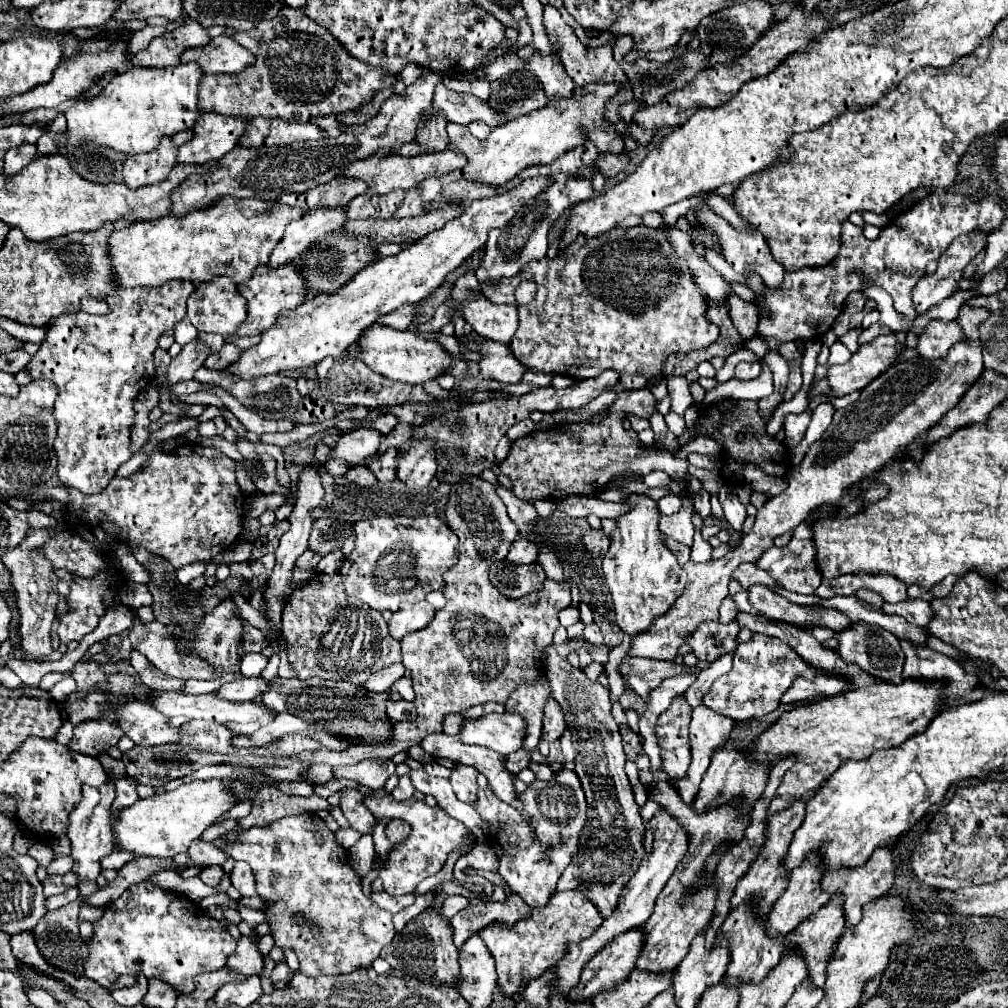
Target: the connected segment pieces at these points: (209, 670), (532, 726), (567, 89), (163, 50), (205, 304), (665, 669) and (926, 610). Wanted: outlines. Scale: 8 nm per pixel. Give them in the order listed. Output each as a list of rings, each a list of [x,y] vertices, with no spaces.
[[[134,621],[134,627],[130,629],[130,643],[136,651],[144,653],[152,665],[156,665],[166,675],[178,677],[178,679],[218,679],[214,667],[208,663],[202,663],[202,659],[186,659],[186,655],[178,655],[174,651],[174,641],[168,639],[166,629],[162,623],[152,621],[150,625]]]
[[[542,677],[542,683],[534,683],[534,687],[518,687],[508,701],[506,711],[518,713],[526,721],[526,735],[524,735],[524,751],[532,753],[538,747],[542,735],[542,717],[544,717],[544,703],[550,695],[550,683]]]
[[[536,53],[530,59],[528,69],[534,71],[534,75],[544,85],[548,99],[560,101],[560,99],[572,99],[574,97],[574,81],[566,75],[558,57],[556,59],[540,57],[540,53]]]
[[[188,15],[184,25],[176,31],[166,31],[160,37],[154,37],[150,45],[132,57],[134,67],[172,67],[180,63],[180,55],[190,47],[202,47],[210,43],[208,31]]]
[[[226,277],[212,279],[208,283],[198,283],[188,299],[188,315],[186,319],[198,329],[206,333],[220,333],[220,335],[232,335],[238,325],[246,319],[246,299],[238,293],[234,281]]]
[[[624,657],[618,665],[618,673],[626,679],[630,689],[634,689],[646,701],[646,693],[650,693],[652,687],[658,687],[658,683],[662,683],[662,679],[668,679],[670,675],[686,673],[686,665],[674,665],[642,657]]]
[[[914,599],[914,601],[902,601],[902,603],[884,603],[882,607],[886,613],[894,613],[904,617],[908,623],[918,625],[918,627],[926,627],[932,611],[930,611],[930,603],[924,599]]]

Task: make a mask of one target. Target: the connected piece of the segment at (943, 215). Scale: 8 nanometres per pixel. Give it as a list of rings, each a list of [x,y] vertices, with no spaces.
[[[928,195],[916,201],[906,213],[900,215],[900,225],[890,223],[882,227],[876,241],[868,241],[862,229],[850,221],[842,223],[840,253],[834,261],[822,267],[800,267],[786,271],[780,287],[770,289],[764,285],[762,293],[754,293],[754,305],[758,311],[756,337],[768,345],[768,351],[778,353],[778,347],[796,339],[812,339],[826,333],[832,321],[842,313],[844,301],[852,291],[864,291],[866,287],[882,287],[894,299],[894,307],[908,320],[914,321],[917,313],[911,299],[914,283],[926,275],[926,265],[938,261],[950,243],[960,235],[982,233],[988,235],[1004,221],[1002,207],[992,199],[984,197],[982,203],[970,207],[958,205],[956,201],[968,201],[964,195]]]

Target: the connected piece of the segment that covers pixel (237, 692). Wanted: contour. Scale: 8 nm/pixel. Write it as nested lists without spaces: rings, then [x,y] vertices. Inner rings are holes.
[[[244,677],[244,679],[236,679],[232,683],[222,685],[214,695],[232,703],[242,703],[266,691],[268,691],[268,683],[262,677]]]

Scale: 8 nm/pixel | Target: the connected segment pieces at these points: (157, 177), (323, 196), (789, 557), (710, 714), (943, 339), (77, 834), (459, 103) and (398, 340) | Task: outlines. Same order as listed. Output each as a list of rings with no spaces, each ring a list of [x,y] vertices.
[[[160,137],[160,143],[154,151],[132,155],[124,161],[124,181],[128,187],[138,189],[144,185],[160,183],[168,177],[178,159],[178,147],[172,137]]]
[[[334,179],[330,183],[318,185],[306,193],[288,193],[278,197],[280,203],[300,207],[304,211],[312,211],[320,207],[336,207],[336,205],[348,205],[350,199],[356,195],[362,195],[368,191],[368,185],[358,179]]]
[[[808,517],[808,523],[800,523],[792,531],[792,539],[784,547],[770,547],[762,559],[758,559],[758,567],[768,571],[776,583],[780,583],[788,591],[812,595],[822,575],[814,567],[814,545],[810,541],[808,525],[814,517]]]
[[[704,705],[694,707],[692,721],[690,721],[692,763],[690,763],[686,777],[682,777],[674,783],[680,799],[686,805],[692,805],[694,795],[698,791],[698,783],[700,783],[702,775],[706,773],[712,755],[716,753],[716,749],[720,745],[724,745],[728,741],[726,737],[732,733],[734,723],[736,723],[736,719],[718,715],[716,711],[710,711]]]
[[[930,319],[924,331],[918,335],[918,353],[928,359],[946,357],[948,347],[958,341],[964,341],[966,335],[958,323],[958,319],[944,321],[944,319]]]
[[[108,781],[100,787],[82,785],[82,799],[70,813],[68,839],[70,839],[72,857],[74,857],[72,871],[80,877],[80,881],[96,881],[98,873],[102,871],[100,859],[114,851],[114,837],[112,837],[112,827],[110,827],[110,823],[112,823],[110,813],[112,813],[114,799],[116,799],[116,787],[112,781]]]
[[[442,81],[436,85],[432,107],[442,109],[452,123],[468,125],[470,121],[482,119],[488,127],[498,127],[506,121],[506,113],[502,109],[490,107],[486,101],[480,101],[470,93],[450,91]]]
[[[378,323],[370,325],[358,337],[358,351],[354,353],[354,357],[366,363],[378,375],[388,377],[388,371],[396,371],[396,379],[410,385],[422,385],[424,381],[440,375],[450,365],[448,351],[444,351],[444,347],[438,341],[422,339],[414,335],[414,331],[396,331]]]

